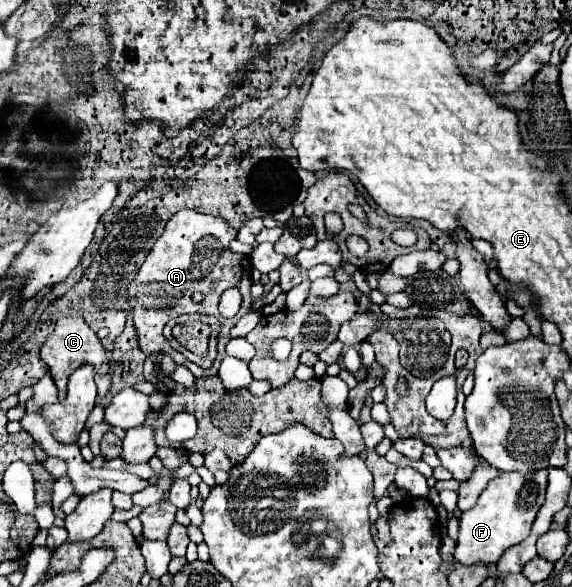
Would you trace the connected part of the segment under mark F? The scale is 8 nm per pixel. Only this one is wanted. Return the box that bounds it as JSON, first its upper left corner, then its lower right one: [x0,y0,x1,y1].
[454,469,548,565]

